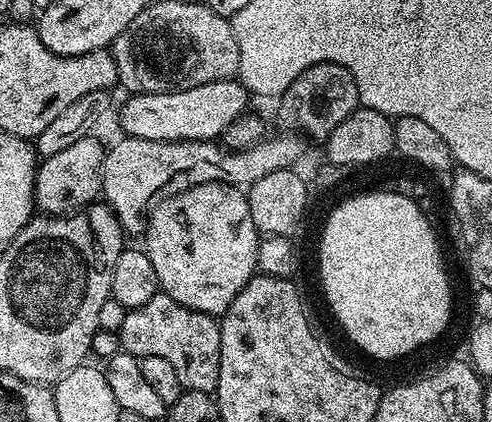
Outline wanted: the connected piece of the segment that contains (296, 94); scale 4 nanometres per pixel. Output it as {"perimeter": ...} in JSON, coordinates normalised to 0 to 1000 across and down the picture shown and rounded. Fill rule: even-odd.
{"perimeter":[[[657,145],[622,159],[622,168],[614,168],[589,206],[581,206],[565,235],[563,249],[569,251],[561,258],[561,277],[577,303],[571,308],[600,310],[620,327],[636,325],[644,339],[657,339],[667,332],[671,310],[679,310],[679,301],[687,301],[687,291],[695,291],[695,282],[711,275],[732,246],[728,201],[720,197],[713,164]]]}

